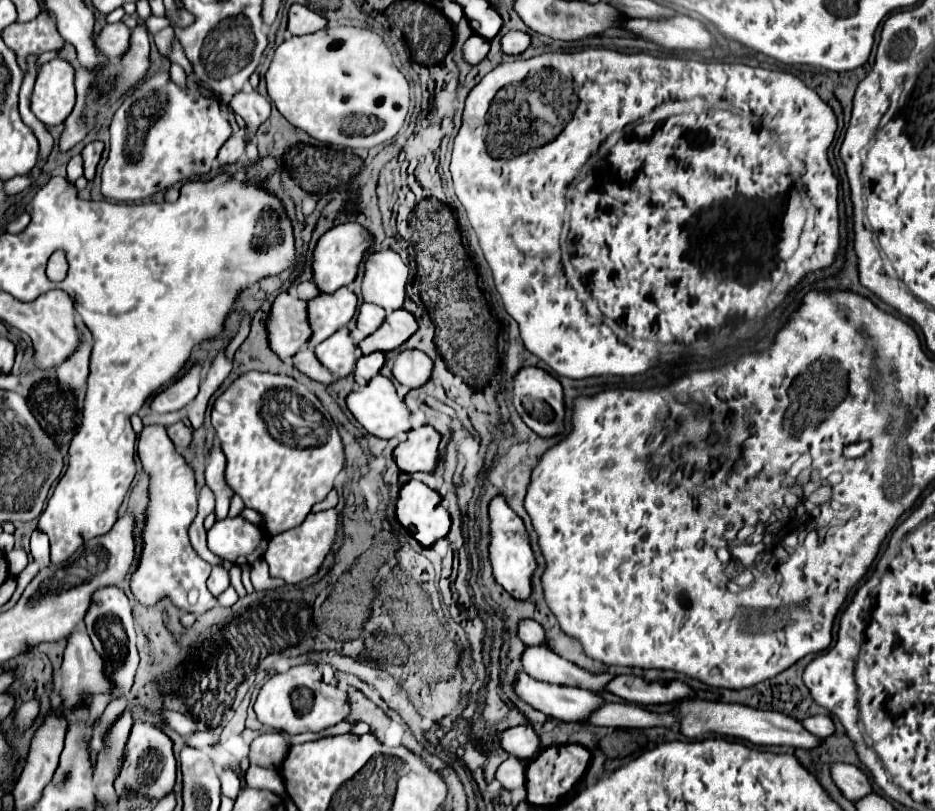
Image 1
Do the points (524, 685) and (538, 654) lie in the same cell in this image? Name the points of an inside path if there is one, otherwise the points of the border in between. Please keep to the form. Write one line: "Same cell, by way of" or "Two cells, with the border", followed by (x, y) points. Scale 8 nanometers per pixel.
Two cells, with the border (523, 671), (529, 677), (539, 681), (546, 681), (555, 685), (582, 687), (597, 693)

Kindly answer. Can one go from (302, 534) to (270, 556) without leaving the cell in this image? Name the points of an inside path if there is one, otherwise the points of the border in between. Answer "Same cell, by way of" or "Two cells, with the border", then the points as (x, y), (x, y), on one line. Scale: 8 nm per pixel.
Same cell, by way of (300, 544)

